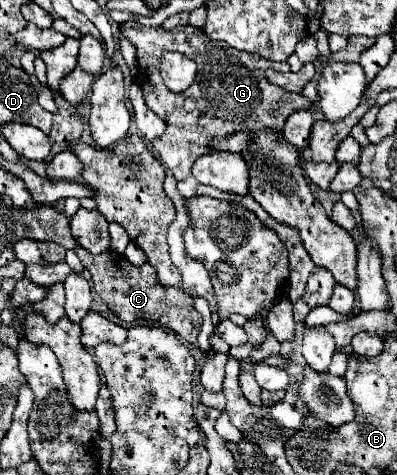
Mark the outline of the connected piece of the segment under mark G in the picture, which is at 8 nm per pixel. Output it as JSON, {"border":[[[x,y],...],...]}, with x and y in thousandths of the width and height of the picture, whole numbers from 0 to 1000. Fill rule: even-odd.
{"border":[[[315,46],[305,51],[305,67],[345,97],[345,177],[360,189],[365,219],[421,257],[416,282],[385,295],[385,316],[446,379],[481,371],[486,341],[511,324],[531,324],[542,295],[562,295],[612,274],[708,274],[733,236],[788,227],[788,215],[768,202],[678,177],[678,168],[668,164],[668,147],[698,143],[698,131],[668,126],[647,114],[592,105],[567,88],[537,88],[516,76],[511,63],[476,51],[416,63],[406,55],[355,55],[345,46]],[[421,105],[456,109],[496,135],[491,177],[481,177],[456,198],[421,189],[406,173],[401,126]],[[476,206],[491,215],[486,232],[466,232],[466,211]]]}

